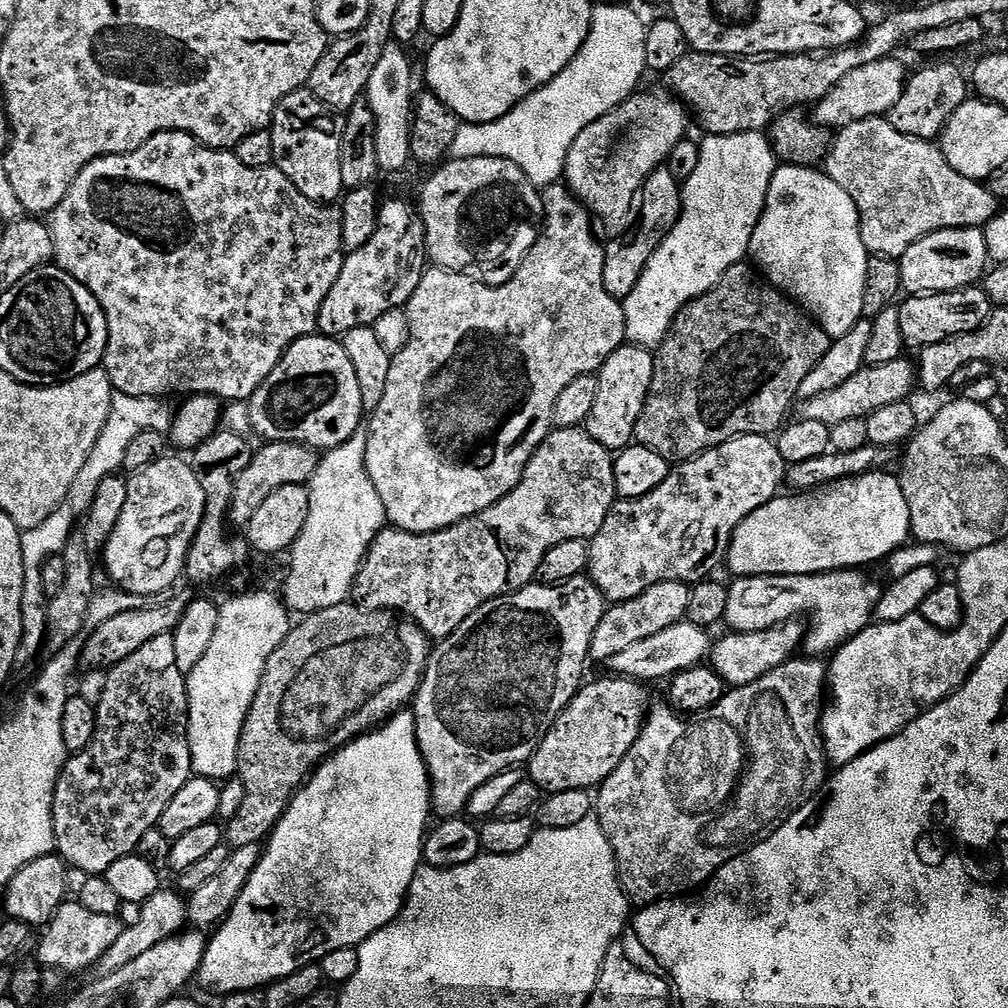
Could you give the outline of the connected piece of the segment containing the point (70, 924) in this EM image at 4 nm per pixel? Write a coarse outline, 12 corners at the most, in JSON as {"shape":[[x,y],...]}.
{"shape":[[65,902],[43,929],[44,983],[95,969],[118,942],[116,916]]}

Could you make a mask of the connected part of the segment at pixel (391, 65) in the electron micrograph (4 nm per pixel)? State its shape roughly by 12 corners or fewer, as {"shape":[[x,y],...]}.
{"shape":[[386,46],[364,98],[381,171],[411,161],[414,115],[407,49]]}

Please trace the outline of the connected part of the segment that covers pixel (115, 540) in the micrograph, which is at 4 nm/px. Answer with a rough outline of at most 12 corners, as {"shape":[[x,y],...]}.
{"shape":[[168,454],[128,480],[109,578],[159,597],[185,571],[206,490]]}

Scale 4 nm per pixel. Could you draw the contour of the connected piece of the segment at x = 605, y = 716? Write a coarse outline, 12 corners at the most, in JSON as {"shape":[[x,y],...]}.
{"shape":[[585,683],[526,765],[541,793],[599,789],[644,728],[643,683]]}

